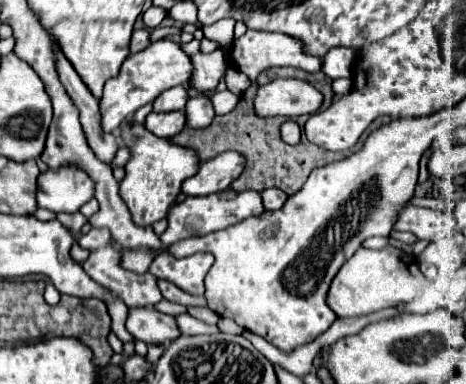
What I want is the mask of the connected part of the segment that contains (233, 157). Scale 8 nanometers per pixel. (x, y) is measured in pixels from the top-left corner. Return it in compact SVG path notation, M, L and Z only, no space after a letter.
M236 151L216 155L200 165L198 173L182 183L182 193L188 197L204 197L228 189L228 185L242 173L244 159Z

